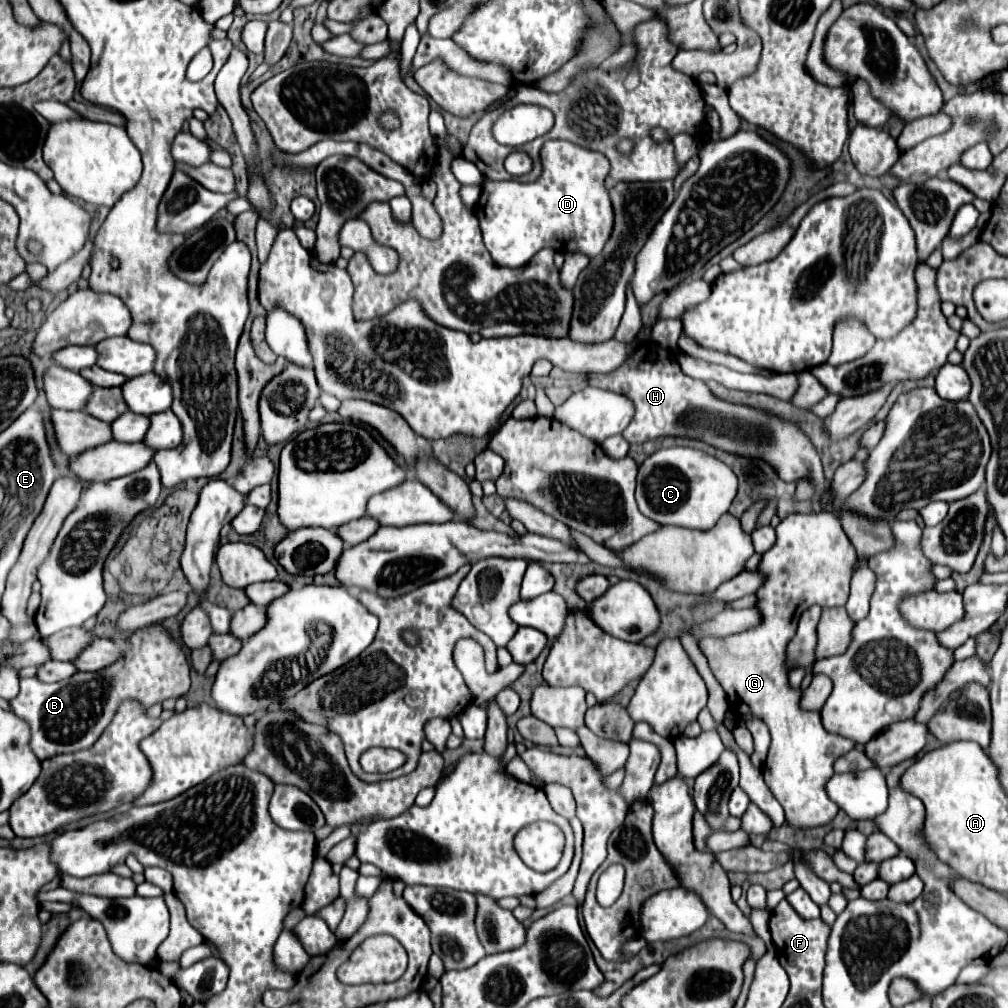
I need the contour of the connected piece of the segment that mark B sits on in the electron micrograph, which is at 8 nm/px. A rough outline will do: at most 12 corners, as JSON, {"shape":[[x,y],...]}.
{"shape":[[162,627],[98,673],[20,679],[12,711],[44,761],[88,749],[124,699],[182,697],[190,665]]}

